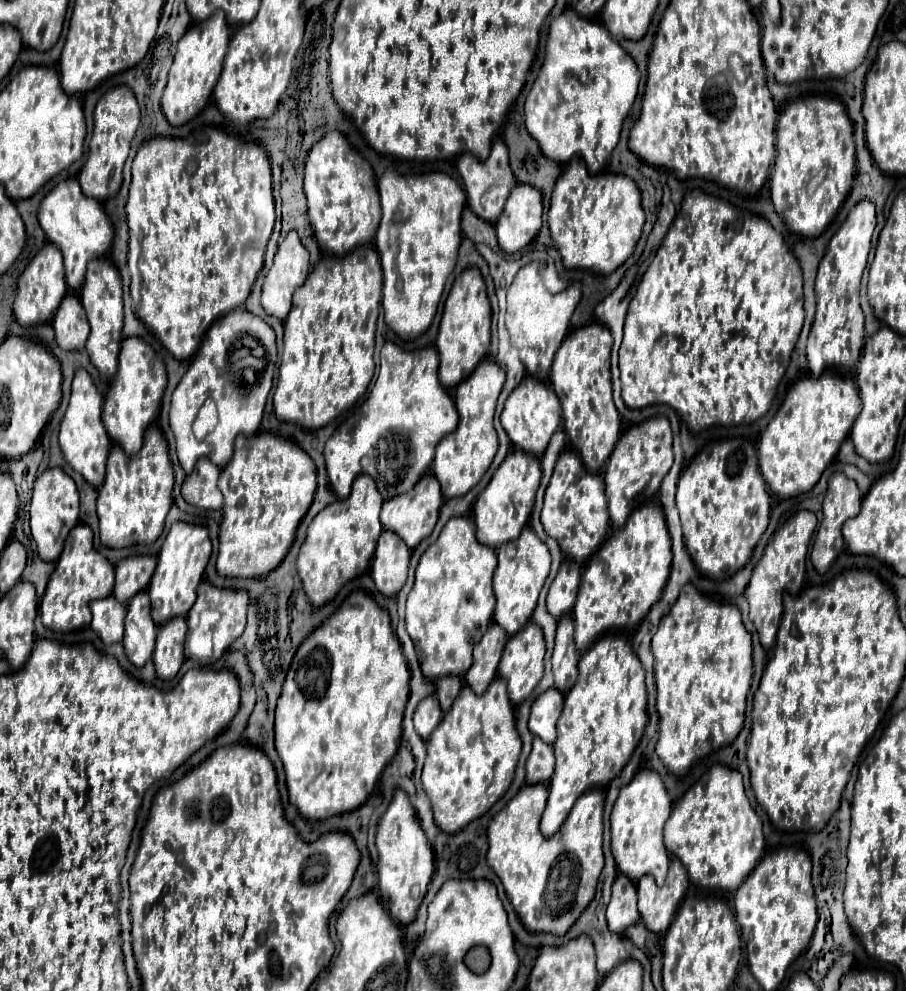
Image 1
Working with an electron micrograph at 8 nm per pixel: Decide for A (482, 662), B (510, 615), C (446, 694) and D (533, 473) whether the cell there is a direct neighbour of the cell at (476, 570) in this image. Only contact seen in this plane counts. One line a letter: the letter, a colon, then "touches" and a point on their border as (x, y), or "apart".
A: touches (474, 647)
B: touches (492, 585)
C: touches (449, 675)
D: touches (475, 535)

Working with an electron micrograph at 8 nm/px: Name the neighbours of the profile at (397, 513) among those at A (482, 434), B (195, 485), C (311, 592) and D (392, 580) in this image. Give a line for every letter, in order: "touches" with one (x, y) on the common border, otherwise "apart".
A: touches (439, 485)
B: apart
C: touches (379, 516)
D: touches (399, 536)

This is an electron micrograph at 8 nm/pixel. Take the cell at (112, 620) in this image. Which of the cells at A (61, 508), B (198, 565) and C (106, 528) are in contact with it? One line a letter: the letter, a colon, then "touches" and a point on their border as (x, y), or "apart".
A: apart
B: apart
C: apart

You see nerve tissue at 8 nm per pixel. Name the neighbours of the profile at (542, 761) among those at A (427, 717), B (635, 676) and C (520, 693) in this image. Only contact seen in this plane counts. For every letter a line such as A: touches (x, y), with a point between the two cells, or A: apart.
A: apart
B: touches (554, 764)
C: apart

